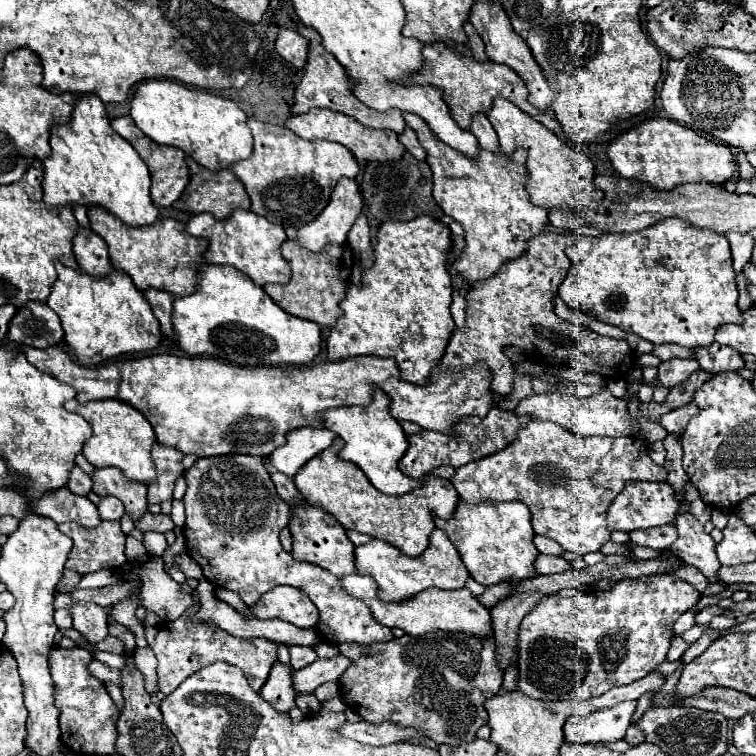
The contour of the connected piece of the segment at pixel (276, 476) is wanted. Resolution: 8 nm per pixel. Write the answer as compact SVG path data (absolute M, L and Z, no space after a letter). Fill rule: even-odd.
M263 458L263 460L265 460L265 468L267 468L267 472L269 472L269 476L271 476L271 480L273 480L273 484L275 484L277 492L279 492L279 496L281 496L285 502L291 502L293 498L299 498L301 494L297 492L295 484L293 484L293 478L283 476L281 472L275 472L275 468L271 468L269 458Z

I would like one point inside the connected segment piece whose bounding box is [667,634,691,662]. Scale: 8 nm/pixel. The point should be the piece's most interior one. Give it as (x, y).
(678, 646)

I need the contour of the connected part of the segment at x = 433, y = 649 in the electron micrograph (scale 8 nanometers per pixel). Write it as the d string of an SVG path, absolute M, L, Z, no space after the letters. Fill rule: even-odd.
M431 632L423 636L393 638L389 642L379 642L371 646L361 644L339 644L339 652L351 660L349 668L339 678L341 698L347 706L361 714L369 724L393 722L401 728L419 728L423 736L437 744L461 746L475 740L475 732L487 724L485 700L495 696L502 688L503 675L497 668L497 650L493 638L473 638L455 632Z

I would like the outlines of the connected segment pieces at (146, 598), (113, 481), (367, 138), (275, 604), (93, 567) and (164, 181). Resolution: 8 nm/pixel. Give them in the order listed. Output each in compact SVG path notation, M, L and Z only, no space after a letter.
M153 556L139 568L143 580L139 602L149 612L155 612L161 620L177 620L193 604L193 594L179 592L179 584L163 570L163 560Z
M97 468L93 472L93 492L97 496L115 496L123 502L131 520L139 520L147 512L147 486L127 480L119 468Z
M311 108L307 114L291 116L285 122L285 126L289 130L293 130L297 136L305 138L305 140L331 140L331 142L339 142L339 144L347 146L359 162L399 160L403 156L403 152L405 152L405 146L397 140L395 132L391 132L391 130L371 130L371 128L359 124L357 120L353 120L351 116L345 116L341 112L333 112L333 110Z
M277 586L263 594L255 606L249 608L251 616L269 620L279 618L299 628L313 628L319 622L319 612L309 596L293 586Z
M65 522L59 526L59 530L63 534L67 534L71 540L73 540L73 548L69 552L69 558L65 562L65 568L71 568L71 570L77 570L79 574L91 574L91 572L97 572L97 570L119 570L127 558L125 558L125 534L121 532L121 526L119 522L101 522L97 528L81 528L77 526L75 522Z
M121 116L115 118L111 122L113 130L117 134L121 134L143 158L143 162L149 166L149 174L151 174L151 198L157 206L171 206L185 190L185 186L189 184L189 172L187 172L187 164L185 164L185 154L179 148L173 146L159 146L157 142L153 142L151 138L147 138L133 122L131 116Z

